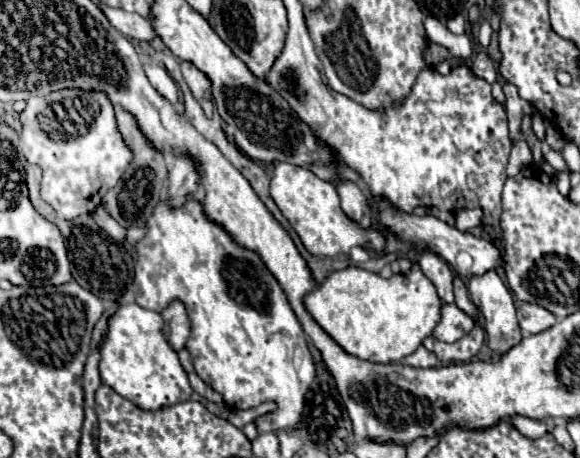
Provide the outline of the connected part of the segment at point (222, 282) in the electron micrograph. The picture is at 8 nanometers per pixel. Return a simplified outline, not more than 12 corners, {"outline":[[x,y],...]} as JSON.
{"outline":[[161,201],[135,303],[187,305],[195,373],[259,433],[299,429],[315,363],[261,257]]}

